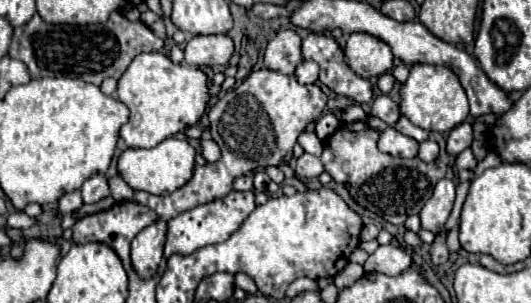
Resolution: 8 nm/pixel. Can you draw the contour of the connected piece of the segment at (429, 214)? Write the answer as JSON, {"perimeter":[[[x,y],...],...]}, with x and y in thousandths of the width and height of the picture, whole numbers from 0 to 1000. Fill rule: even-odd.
{"perimeter":[[[832,587],[817,614],[817,634],[814,634],[810,660],[791,693],[791,733],[795,733],[798,759],[810,759],[814,772],[825,772],[836,752],[836,739],[847,713],[851,673],[855,673],[855,634],[859,634],[859,614],[844,587]]]}

